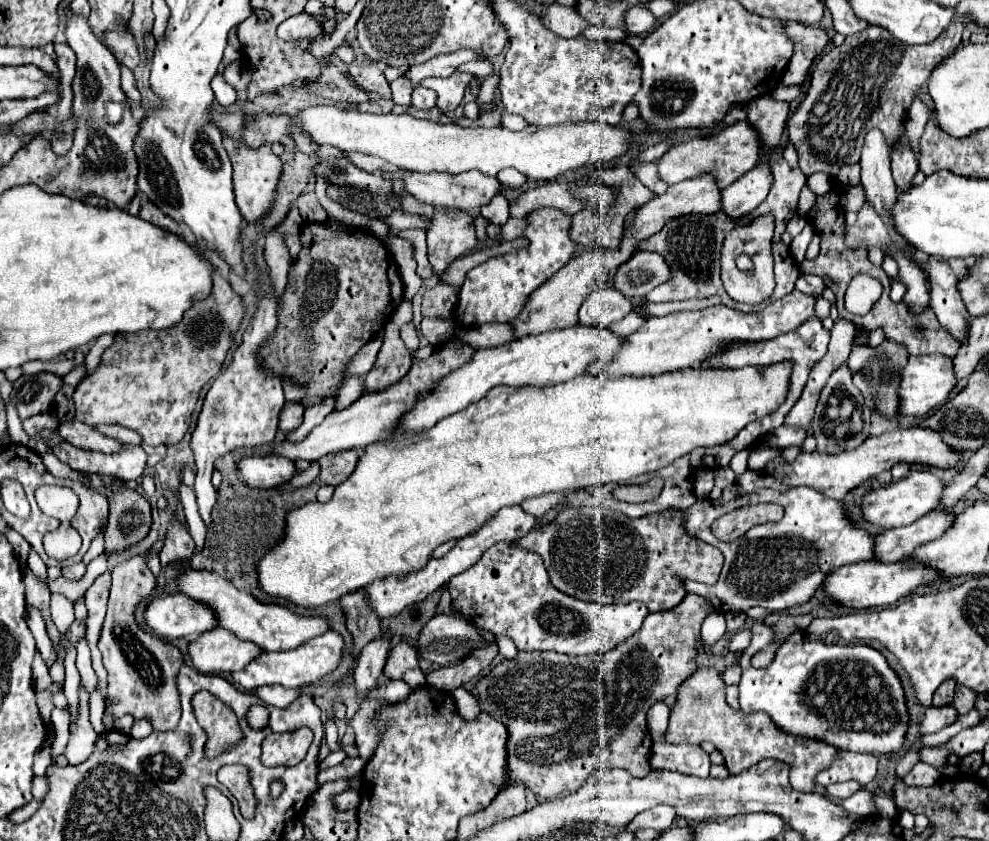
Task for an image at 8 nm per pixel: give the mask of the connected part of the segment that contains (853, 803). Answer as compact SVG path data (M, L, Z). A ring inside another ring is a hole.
M860 790L856 792L854 796L842 800L842 808L846 808L850 814L856 814L856 816L874 816L876 814L876 806L872 802L874 798L874 792L868 792L868 790Z

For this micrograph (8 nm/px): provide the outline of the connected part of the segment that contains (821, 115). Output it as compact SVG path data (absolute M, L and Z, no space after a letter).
M954 24L938 40L930 44L908 46L894 40L894 36L890 36L890 32L886 32L884 28L870 26L854 36L848 36L842 46L832 48L816 64L812 64L810 88L788 120L788 134L798 150L800 170L804 174L826 172L834 178L844 164L860 160L862 142L870 128L880 128L888 144L894 144L894 140L898 140L898 136L904 132L904 116L908 114L914 92L930 78L934 66L938 66L946 56L956 52L956 48L960 46L962 30L962 24Z

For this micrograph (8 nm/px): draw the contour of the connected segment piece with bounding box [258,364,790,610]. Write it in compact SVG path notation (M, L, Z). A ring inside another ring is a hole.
M774 364L774 366L766 368L766 372L762 372L762 374L758 372L758 368L752 368L752 366L738 368L738 370L712 370L712 368L692 370L692 368L688 368L688 370L664 372L658 376L640 376L640 378L638 376L606 378L606 374L578 376L574 380L560 382L560 384L554 384L548 388L510 388L510 386L492 388L482 400L470 404L468 408L464 408L456 414L442 418L428 432L414 434L414 436L398 436L394 440L386 440L386 442L368 446L366 452L360 456L358 466L352 472L352 476L346 482L336 486L336 492L334 492L330 502L326 502L326 504L310 502L310 504L304 504L296 510L290 510L286 514L286 536L282 536L282 540L278 540L278 544L274 544L274 548L270 552L266 552L266 556L262 556L262 560L258 562L258 586L264 594L268 594L272 598L284 598L296 606L314 610L314 608L324 606L328 602L336 602L344 594L356 592L356 590L364 588L366 584L372 584L378 578L386 578L386 576L404 578L410 572L418 572L422 566L426 566L426 562L432 558L432 552L440 544L444 544L452 538L458 540L458 538L464 538L464 536L476 532L484 522L488 522L504 506L514 506L526 498L540 496L546 492L582 490L582 488L598 486L598 484L626 482L634 476L660 470L660 468L672 464L676 458L688 454L694 448L700 448L700 446L708 448L708 446L726 444L748 422L770 414L772 410L776 410L784 402L786 390L788 390L788 378L790 378L790 364Z

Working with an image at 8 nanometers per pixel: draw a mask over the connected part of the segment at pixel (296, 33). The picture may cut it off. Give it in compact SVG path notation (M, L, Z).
M298 14L284 20L278 26L278 38L282 40L298 40L298 38L316 38L320 36L320 24L310 14Z

